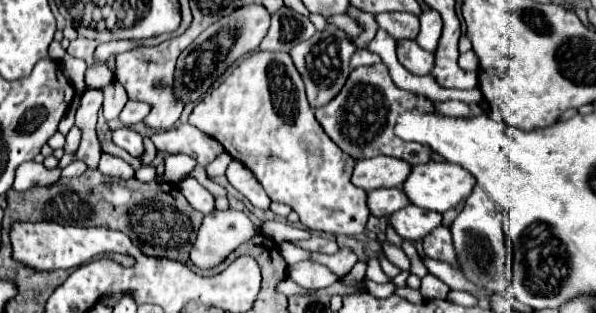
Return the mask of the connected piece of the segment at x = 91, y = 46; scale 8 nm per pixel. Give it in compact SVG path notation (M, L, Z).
M76 37L74 41L70 41L70 47L66 49L68 55L82 59L88 67L94 67L98 61L94 59L94 51L98 47L96 39L86 39L86 37Z

